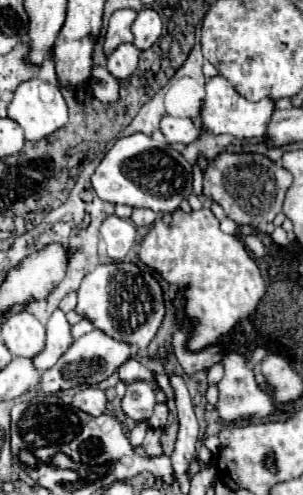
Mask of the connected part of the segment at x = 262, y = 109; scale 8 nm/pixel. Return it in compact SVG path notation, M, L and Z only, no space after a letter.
M219 74L207 82L205 90L207 90L205 104L203 104L201 112L199 112L201 130L211 132L211 134L231 134L231 136L235 136L239 140L257 138L257 136L263 136L267 132L269 118L273 114L273 100L263 98L259 102L249 102L249 100L245 100L241 94L237 94L233 90L233 86L229 84L227 78L223 78Z

